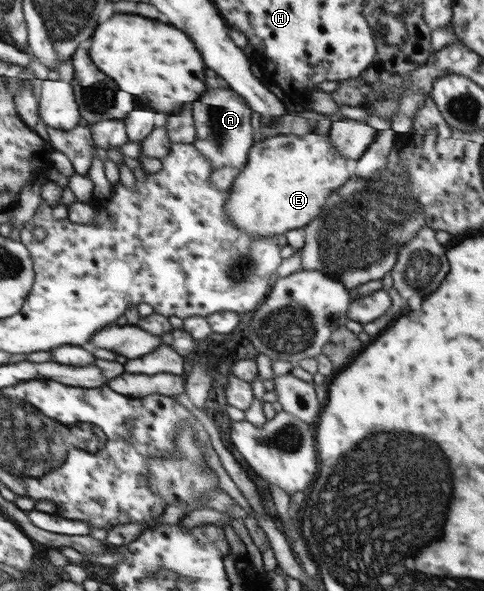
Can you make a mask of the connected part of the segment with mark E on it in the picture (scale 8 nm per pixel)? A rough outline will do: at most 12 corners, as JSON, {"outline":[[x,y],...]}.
{"outline":[[329,136],[265,137],[230,220],[255,238],[303,228],[351,176]]}

